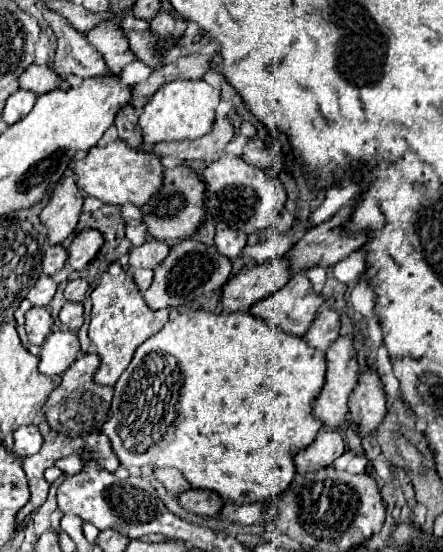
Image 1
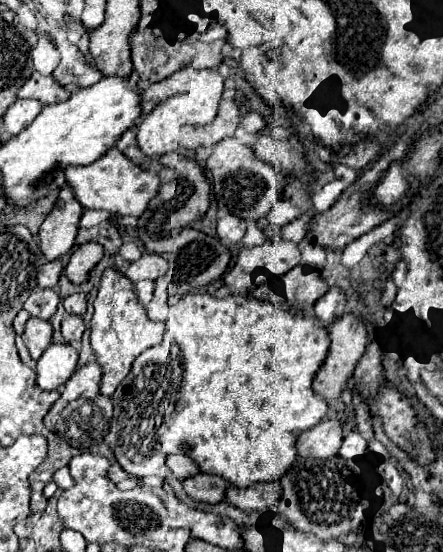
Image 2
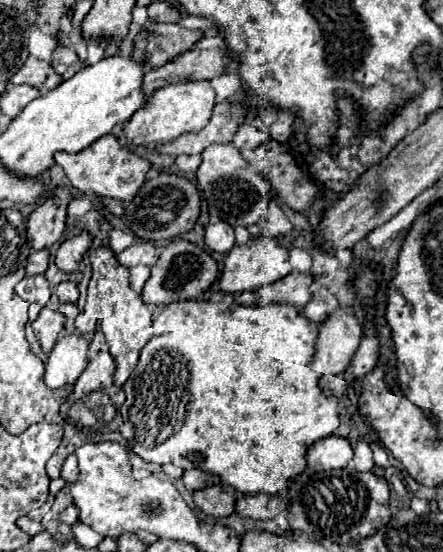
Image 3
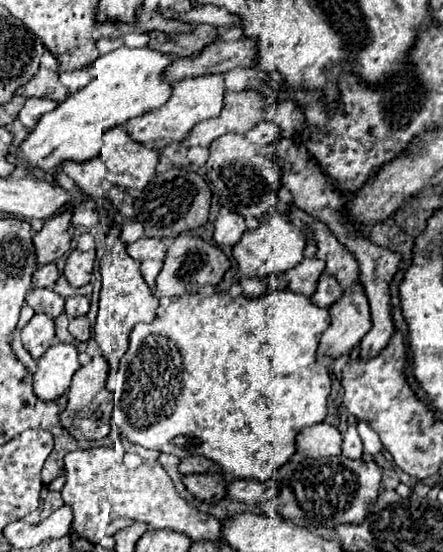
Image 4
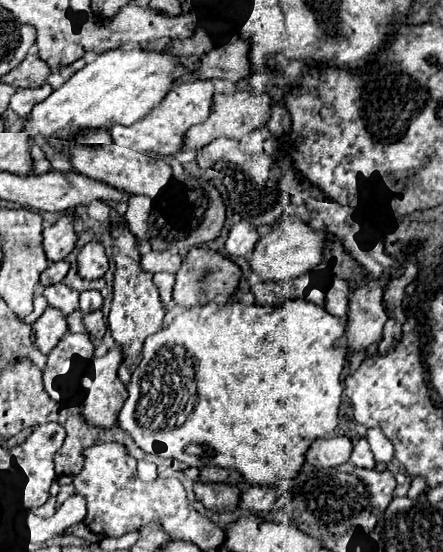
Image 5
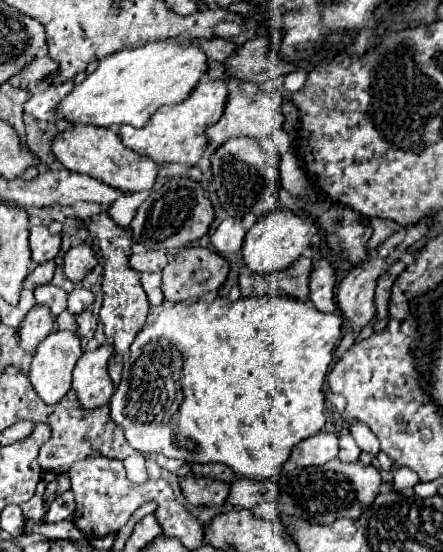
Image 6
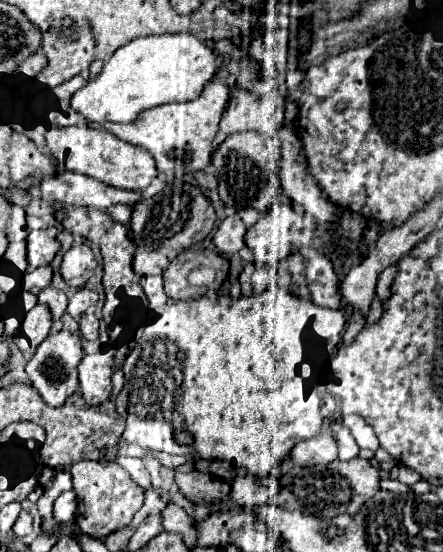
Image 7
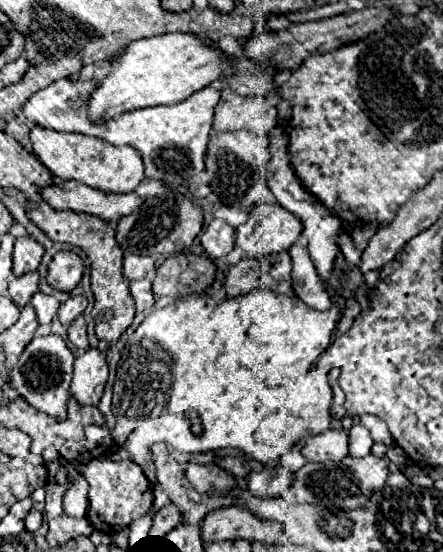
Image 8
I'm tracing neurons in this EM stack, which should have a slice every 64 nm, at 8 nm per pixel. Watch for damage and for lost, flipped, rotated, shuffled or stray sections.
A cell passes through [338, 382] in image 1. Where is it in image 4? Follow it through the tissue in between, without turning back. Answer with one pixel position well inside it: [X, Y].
[351, 317]

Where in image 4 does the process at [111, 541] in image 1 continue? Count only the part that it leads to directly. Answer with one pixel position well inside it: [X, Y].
[127, 538]

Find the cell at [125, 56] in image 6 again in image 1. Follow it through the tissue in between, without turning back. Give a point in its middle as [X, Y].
[34, 154]

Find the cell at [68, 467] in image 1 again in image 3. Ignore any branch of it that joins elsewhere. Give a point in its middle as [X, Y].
[70, 473]

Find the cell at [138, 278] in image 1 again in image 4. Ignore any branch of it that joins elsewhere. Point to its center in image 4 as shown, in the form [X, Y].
[151, 269]

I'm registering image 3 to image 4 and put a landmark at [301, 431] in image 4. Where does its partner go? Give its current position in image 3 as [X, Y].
[311, 442]

